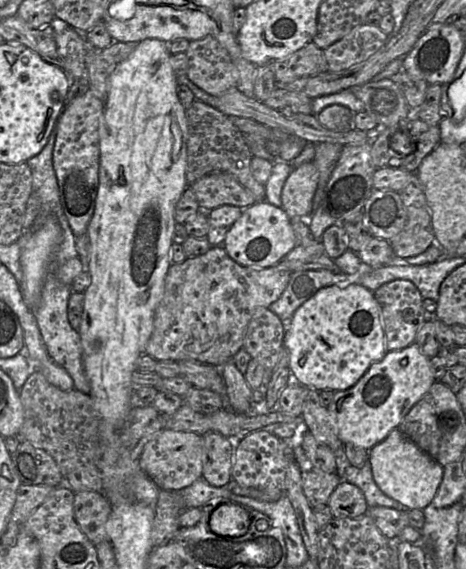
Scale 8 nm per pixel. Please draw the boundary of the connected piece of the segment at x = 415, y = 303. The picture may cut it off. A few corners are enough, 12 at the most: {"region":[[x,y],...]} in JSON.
{"region":[[407,280],[376,289],[386,351],[415,342],[423,298]]}

